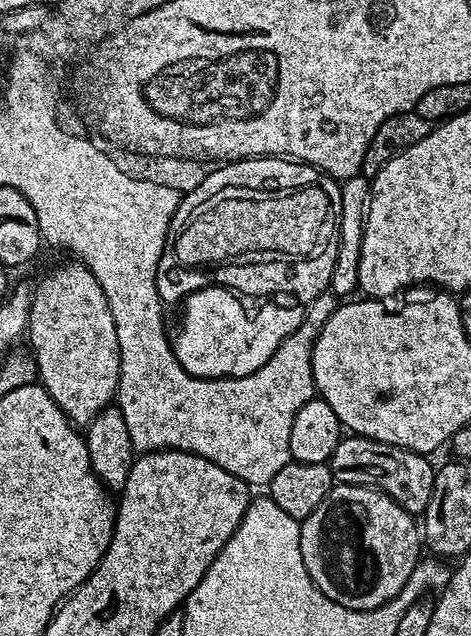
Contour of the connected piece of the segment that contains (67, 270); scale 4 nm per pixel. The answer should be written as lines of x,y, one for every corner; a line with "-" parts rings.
72,263
55,265
38,282
37,289
32,289
27,341
33,361
37,364
39,383
47,390
47,394
51,394
51,398
55,398
65,417
73,421
74,425
86,426
104,408
114,403
121,373
121,355
119,334
115,334
115,318
111,318
111,306
107,302
107,294
103,294
103,286
95,282
95,274
91,274
84,264

